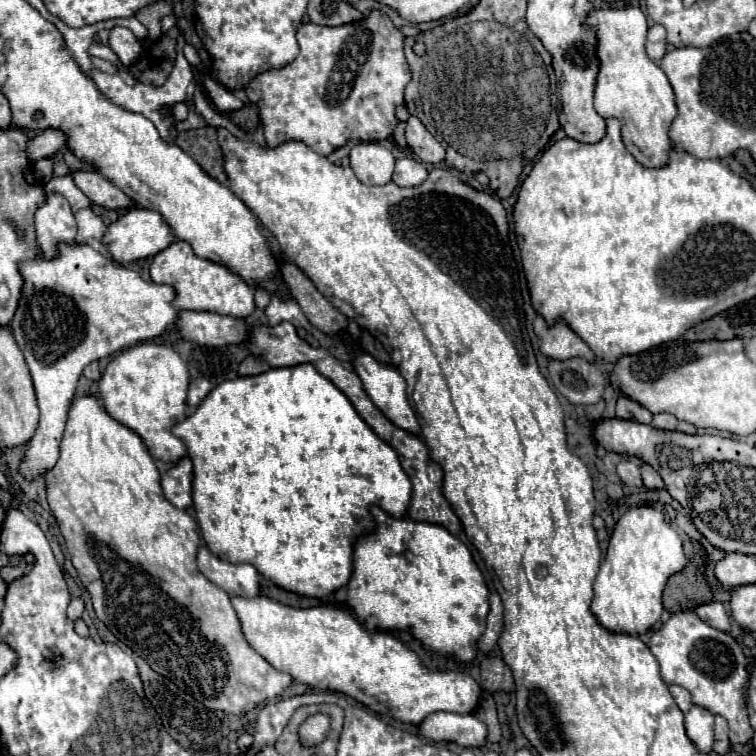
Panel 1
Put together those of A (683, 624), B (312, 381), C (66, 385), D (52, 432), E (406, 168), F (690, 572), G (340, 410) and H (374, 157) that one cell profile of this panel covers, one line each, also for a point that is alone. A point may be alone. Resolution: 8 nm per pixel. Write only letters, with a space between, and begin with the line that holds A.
A
B G
C D
E
F
H

